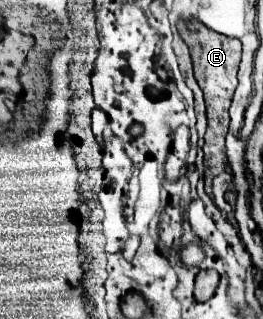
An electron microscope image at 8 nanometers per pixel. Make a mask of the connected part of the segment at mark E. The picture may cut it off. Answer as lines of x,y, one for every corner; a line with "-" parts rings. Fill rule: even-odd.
180,19
176,23
180,37
184,39
184,43
190,47
192,53
192,61
194,61
194,77
200,85
200,89
204,91
204,99
206,99
206,117
208,117
208,131
204,135
204,179
206,179
206,189
212,189
212,179
220,173
226,171
226,151
224,151
224,137
228,131
228,107
234,95
234,89
238,85
236,79
236,71
238,71
238,63
240,63
240,41
220,35
212,29
208,29
206,25
202,25
196,19

